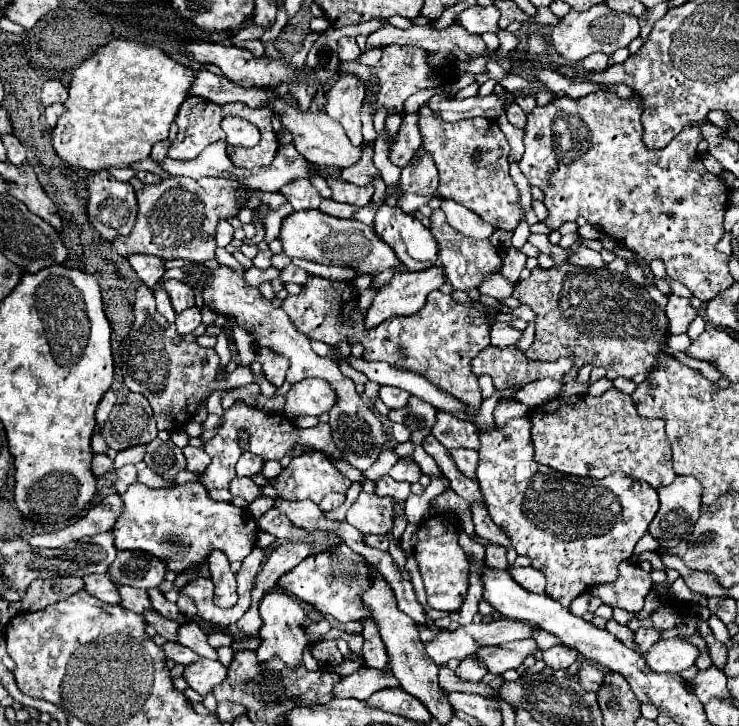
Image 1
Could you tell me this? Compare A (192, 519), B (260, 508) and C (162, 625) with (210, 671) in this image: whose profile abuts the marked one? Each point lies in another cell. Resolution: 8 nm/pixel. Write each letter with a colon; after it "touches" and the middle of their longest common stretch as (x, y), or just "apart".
A: apart
B: apart
C: apart

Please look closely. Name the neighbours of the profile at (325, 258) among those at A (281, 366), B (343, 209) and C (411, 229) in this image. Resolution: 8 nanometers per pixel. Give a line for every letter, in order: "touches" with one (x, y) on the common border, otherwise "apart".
A: apart
B: touches (332, 216)
C: touches (387, 244)

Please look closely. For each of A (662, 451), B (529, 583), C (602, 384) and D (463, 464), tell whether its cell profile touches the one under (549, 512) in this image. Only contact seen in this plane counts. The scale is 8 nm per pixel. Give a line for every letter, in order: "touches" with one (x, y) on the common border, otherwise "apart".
A: touches (577, 475)
B: touches (543, 574)
C: apart
D: touches (476, 464)

